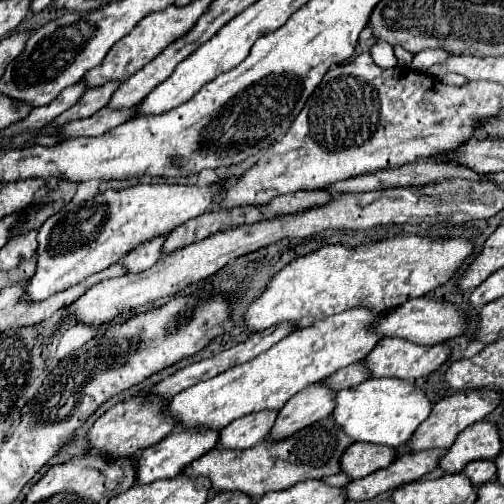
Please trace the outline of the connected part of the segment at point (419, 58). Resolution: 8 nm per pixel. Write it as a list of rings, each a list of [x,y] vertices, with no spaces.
[[[424,49],[420,53],[414,55],[414,61],[412,61],[412,69],[414,71],[420,71],[420,73],[426,73],[428,67],[432,67],[434,63],[440,63],[448,59],[448,51],[440,51],[440,49]]]

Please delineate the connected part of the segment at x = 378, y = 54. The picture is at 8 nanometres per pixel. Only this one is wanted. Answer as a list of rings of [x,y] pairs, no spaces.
[[[378,41],[372,49],[370,49],[370,55],[374,59],[374,63],[380,67],[380,69],[392,69],[398,65],[396,61],[396,55],[392,51],[392,45],[390,43],[384,43],[384,41]]]

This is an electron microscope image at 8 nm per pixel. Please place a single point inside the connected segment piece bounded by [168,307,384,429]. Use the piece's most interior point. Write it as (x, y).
(309, 355)

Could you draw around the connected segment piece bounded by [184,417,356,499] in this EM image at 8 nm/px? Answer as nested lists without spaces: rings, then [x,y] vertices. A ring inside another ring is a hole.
[[[326,417],[326,419],[318,421],[316,425],[300,429],[300,435],[294,433],[280,441],[264,439],[262,443],[258,443],[250,449],[242,449],[242,451],[216,447],[212,451],[208,451],[208,455],[202,455],[200,461],[196,459],[196,463],[188,465],[184,469],[184,475],[188,475],[188,477],[204,475],[204,477],[210,477],[212,489],[216,489],[216,491],[244,491],[256,499],[270,491],[288,489],[288,487],[296,485],[298,481],[322,479],[322,477],[340,473],[342,471],[340,459],[354,441],[356,439],[346,435],[344,429],[340,425],[336,425],[336,421],[332,417]]]

